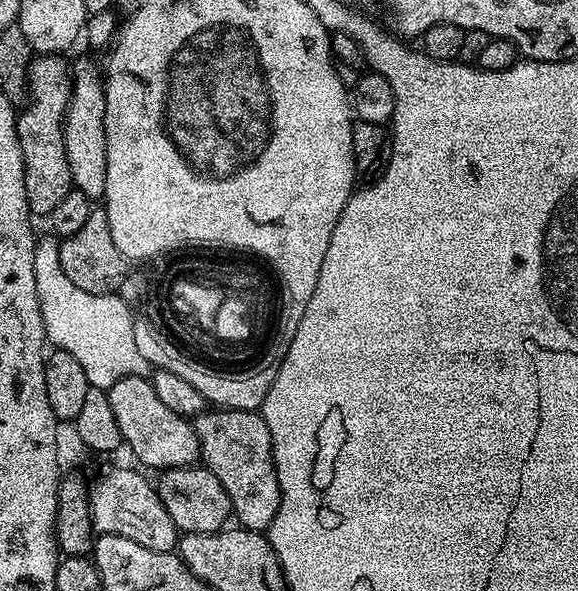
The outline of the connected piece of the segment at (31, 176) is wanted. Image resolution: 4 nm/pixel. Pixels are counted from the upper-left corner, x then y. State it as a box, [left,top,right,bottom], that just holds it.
[17,55,72,217]

